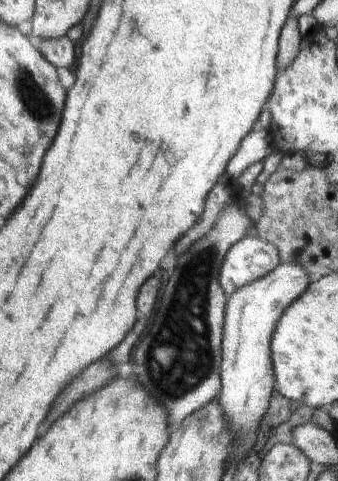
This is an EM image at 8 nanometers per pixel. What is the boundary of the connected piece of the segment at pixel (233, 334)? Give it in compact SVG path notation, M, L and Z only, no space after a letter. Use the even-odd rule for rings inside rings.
M281 263L268 275L248 286L241 287L230 297L227 297L222 336L221 388L218 401L221 403L225 418L229 423L229 430L235 435L235 453L231 456L230 464L238 465L250 454L253 433L268 409L275 383L271 358L271 339L274 330L284 310L298 297L304 295L310 286L310 278L302 266Z

